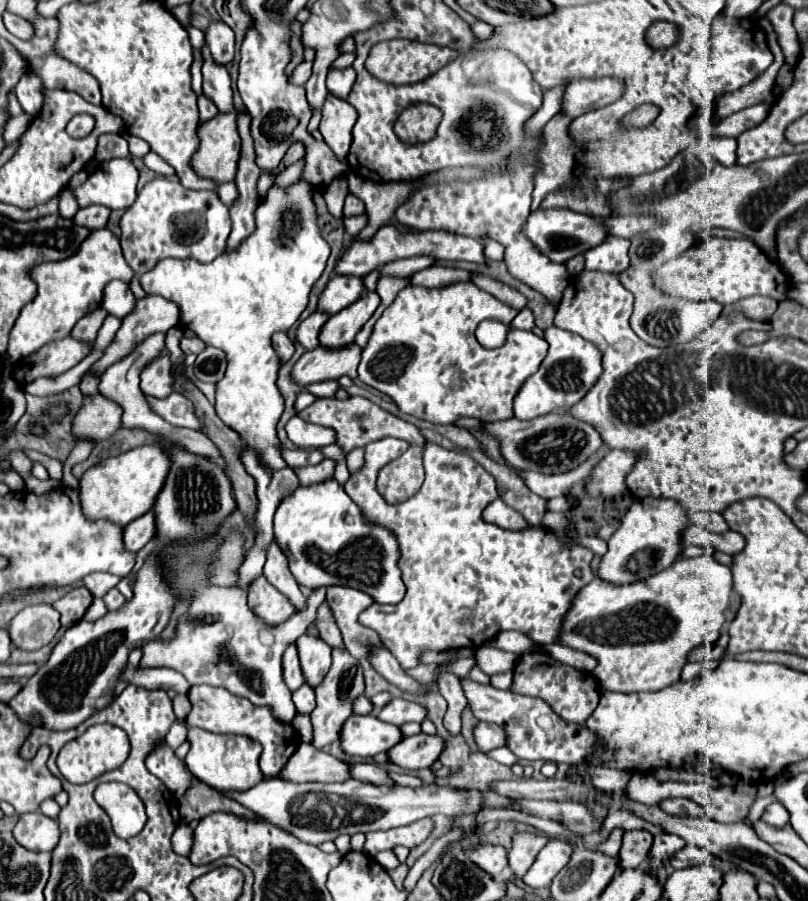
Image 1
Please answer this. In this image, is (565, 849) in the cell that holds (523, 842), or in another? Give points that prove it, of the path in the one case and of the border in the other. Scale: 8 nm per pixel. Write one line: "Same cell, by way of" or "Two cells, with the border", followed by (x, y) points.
Two cells, with the border (521, 878), (532, 867), (538, 853), (550, 841), (561, 839)

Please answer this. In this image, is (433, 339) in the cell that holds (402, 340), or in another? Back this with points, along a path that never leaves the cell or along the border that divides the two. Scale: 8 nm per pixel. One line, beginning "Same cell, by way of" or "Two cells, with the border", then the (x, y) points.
Same cell, by way of (411, 342)

